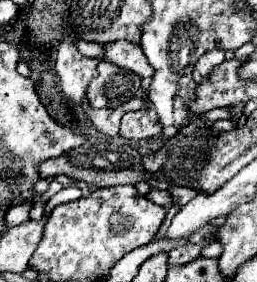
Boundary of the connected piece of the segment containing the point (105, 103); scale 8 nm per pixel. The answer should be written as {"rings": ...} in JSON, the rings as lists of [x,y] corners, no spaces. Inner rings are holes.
{"rings":[[[99,62],[97,76],[87,88],[87,98],[95,108],[117,108],[129,102],[135,90],[141,88],[141,78],[125,68],[109,62]]]}

